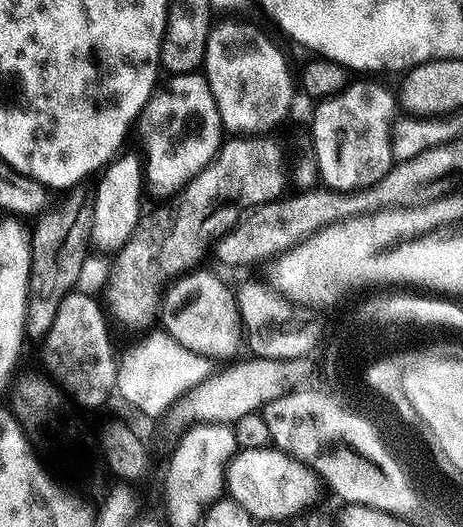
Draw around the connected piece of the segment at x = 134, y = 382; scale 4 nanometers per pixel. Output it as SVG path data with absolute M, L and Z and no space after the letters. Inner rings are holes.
M162 329L151 330L140 338L119 358L116 391L140 412L159 418L181 395L204 382L210 363L205 356L194 355L192 351L186 350Z

